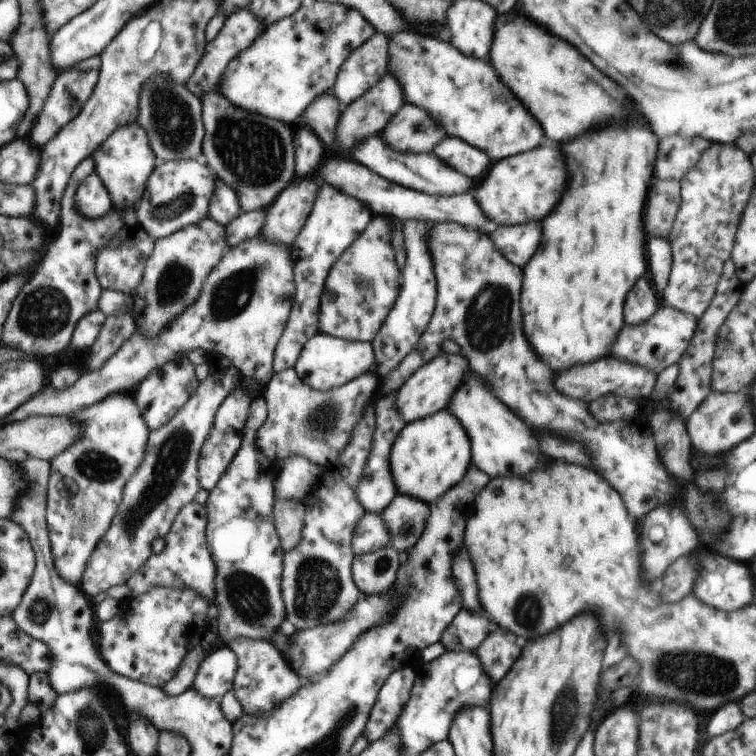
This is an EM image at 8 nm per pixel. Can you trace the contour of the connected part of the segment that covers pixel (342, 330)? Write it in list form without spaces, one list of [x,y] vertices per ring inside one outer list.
[[[376,216],[358,240],[354,240],[354,244],[336,260],[324,286],[324,300],[318,314],[319,333],[362,342],[372,340],[378,334],[396,302],[400,286],[400,270],[394,262],[390,238],[390,220],[386,216]]]

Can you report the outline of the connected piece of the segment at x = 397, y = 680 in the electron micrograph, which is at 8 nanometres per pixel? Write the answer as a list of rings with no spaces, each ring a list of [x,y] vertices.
[[[396,670],[388,676],[388,680],[384,682],[380,693],[372,710],[368,716],[368,722],[362,730],[362,735],[366,738],[368,744],[382,740],[382,736],[386,736],[396,727],[396,718],[399,718],[400,710],[404,708],[404,704],[410,700],[412,694],[412,686],[416,682],[416,672],[412,670]]]

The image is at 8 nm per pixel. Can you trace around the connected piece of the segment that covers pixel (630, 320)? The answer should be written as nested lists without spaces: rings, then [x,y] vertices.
[[[642,276],[636,280],[634,288],[626,296],[624,304],[624,322],[626,324],[642,325],[650,320],[658,311],[658,300],[650,286],[650,282]]]

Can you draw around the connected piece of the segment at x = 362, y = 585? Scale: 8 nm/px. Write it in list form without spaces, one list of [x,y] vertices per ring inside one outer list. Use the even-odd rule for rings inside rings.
[[[390,545],[384,546],[375,552],[354,556],[352,580],[362,594],[380,594],[392,586],[398,568],[398,552]]]

